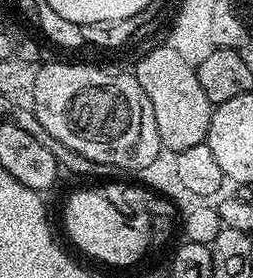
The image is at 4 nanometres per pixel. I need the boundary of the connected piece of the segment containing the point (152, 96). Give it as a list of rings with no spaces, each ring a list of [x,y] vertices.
[[[166,43],[159,45],[138,63],[135,76],[139,87],[143,87],[151,111],[155,111],[155,127],[159,127],[162,150],[169,152],[170,149],[170,154],[176,155],[208,138],[214,106],[209,104],[207,95],[203,95],[203,87],[199,87],[196,68]]]

